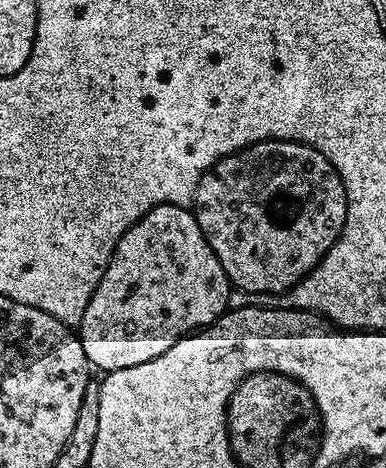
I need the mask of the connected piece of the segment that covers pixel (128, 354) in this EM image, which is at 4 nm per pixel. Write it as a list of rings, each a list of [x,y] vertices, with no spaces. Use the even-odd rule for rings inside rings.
[[[157,206],[116,244],[114,257],[106,266],[100,284],[84,308],[82,321],[76,333],[84,348],[84,356],[95,371],[109,372],[120,368],[132,368],[148,360],[156,360],[172,344],[187,334],[214,325],[228,309],[228,296],[232,287],[216,252],[208,244],[197,217],[184,206]]]

